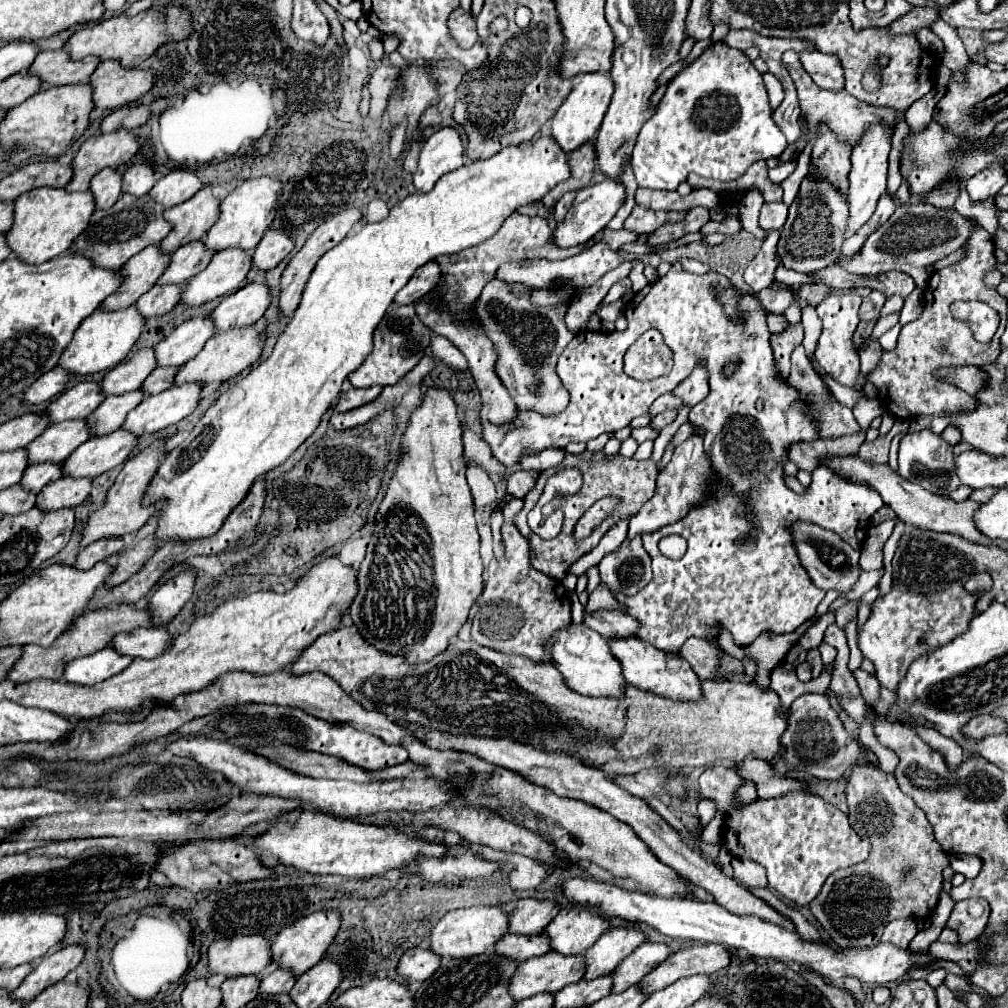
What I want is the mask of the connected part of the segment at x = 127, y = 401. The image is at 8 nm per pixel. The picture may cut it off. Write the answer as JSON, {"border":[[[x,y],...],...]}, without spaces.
{"border":[[[137,389],[137,391],[131,391],[131,393],[125,393],[125,395],[113,395],[113,397],[107,397],[89,417],[87,417],[87,423],[89,423],[89,431],[91,431],[91,437],[103,437],[105,433],[113,433],[115,429],[119,429],[125,421],[125,415],[137,407],[141,401],[143,401],[143,393]]]}

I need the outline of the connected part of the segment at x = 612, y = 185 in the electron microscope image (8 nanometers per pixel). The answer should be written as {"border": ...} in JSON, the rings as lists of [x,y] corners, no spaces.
{"border":[[[611,177],[585,187],[581,191],[577,191],[577,197],[567,213],[567,217],[557,225],[557,229],[553,231],[553,239],[559,247],[573,247],[579,243],[585,243],[589,239],[593,239],[593,235],[601,229],[605,229],[605,225],[613,219],[613,215],[617,213],[617,209],[625,203],[625,185],[621,181],[613,181]]]}

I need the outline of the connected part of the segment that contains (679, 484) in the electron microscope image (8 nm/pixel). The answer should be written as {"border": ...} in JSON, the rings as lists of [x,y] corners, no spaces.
{"border":[[[693,433],[687,441],[683,441],[675,451],[673,457],[669,461],[669,465],[659,473],[657,477],[657,491],[653,495],[653,499],[649,499],[641,511],[637,515],[633,515],[629,519],[629,531],[627,531],[627,539],[633,539],[635,535],[645,535],[645,533],[653,533],[665,525],[671,525],[675,521],[679,521],[681,517],[685,517],[685,513],[697,505],[707,489],[707,481],[711,477],[711,465],[705,457],[703,451],[703,437],[699,433]]]}

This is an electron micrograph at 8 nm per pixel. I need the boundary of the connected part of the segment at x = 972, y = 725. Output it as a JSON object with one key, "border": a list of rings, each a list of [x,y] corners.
{"border":[[[981,715],[981,717],[973,717],[973,721],[969,721],[969,725],[965,725],[965,737],[973,737],[973,741],[981,741],[981,737],[999,735],[1005,729],[1007,729],[1007,725],[1003,719]]]}

